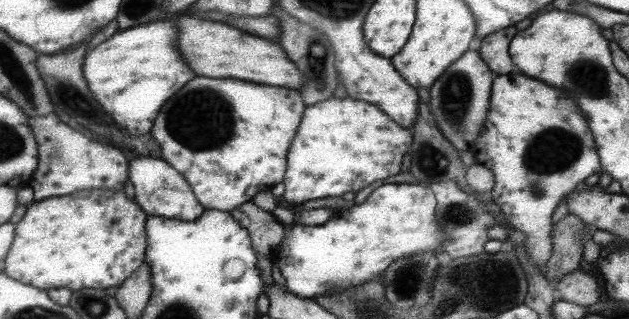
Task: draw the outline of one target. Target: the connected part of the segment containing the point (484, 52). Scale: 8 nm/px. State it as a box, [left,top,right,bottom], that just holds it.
[478,28,517,76]

